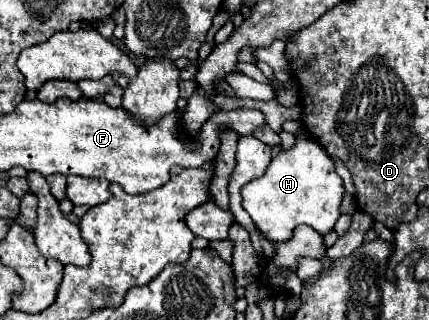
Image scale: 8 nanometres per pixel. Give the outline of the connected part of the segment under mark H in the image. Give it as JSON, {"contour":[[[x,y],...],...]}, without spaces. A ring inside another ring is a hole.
{"contour":[[[298,138],[294,148],[272,158],[268,172],[260,180],[242,188],[242,206],[254,220],[256,228],[270,242],[288,242],[292,232],[300,224],[312,226],[318,234],[328,234],[334,230],[340,218],[344,186],[342,178],[334,172],[334,162],[316,142],[308,138]]]}

